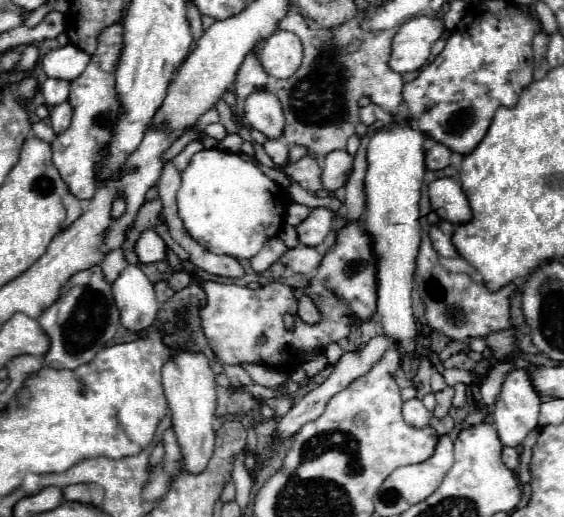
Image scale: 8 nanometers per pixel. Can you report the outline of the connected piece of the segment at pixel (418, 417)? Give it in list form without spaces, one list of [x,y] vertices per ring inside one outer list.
[[[411,398],[411,400],[405,400],[403,402],[403,418],[409,426],[415,426],[415,428],[423,428],[429,424],[431,420],[431,412],[421,404],[419,398]]]

